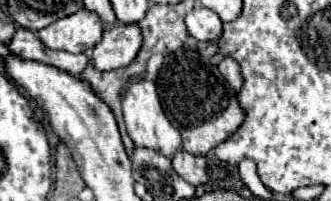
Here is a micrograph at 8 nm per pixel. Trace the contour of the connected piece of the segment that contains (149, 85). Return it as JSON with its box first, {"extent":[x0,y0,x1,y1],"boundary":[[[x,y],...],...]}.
{"extent":[123,79,181,157],"boundary":[[[141,79],[141,81],[131,81],[125,89],[123,95],[123,119],[125,119],[125,127],[129,137],[133,139],[135,145],[139,147],[149,147],[149,149],[157,149],[167,157],[173,157],[173,153],[181,147],[181,135],[179,131],[169,123],[167,115],[163,113],[155,83],[151,79]]]}

